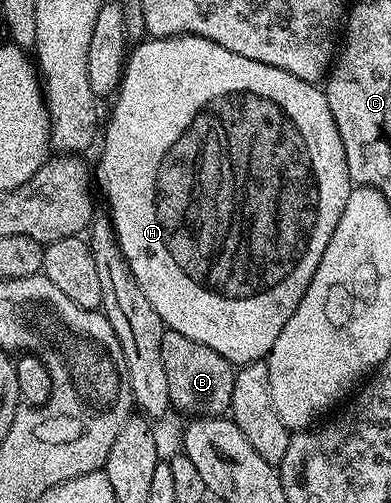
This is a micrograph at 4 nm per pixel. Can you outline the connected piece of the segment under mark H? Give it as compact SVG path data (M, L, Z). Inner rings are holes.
M186 34L171 35L167 39L147 37L132 46L113 102L111 116L108 119L106 116L105 130L101 135L103 152L99 155L97 187L107 198L106 210L115 227L115 237L133 277L137 277L137 285L141 285L141 293L145 293L145 297L149 297L149 305L157 309L164 328L181 333L201 345L209 345L209 349L221 353L221 357L228 359L232 365L266 360L285 321L293 317L293 309L297 309L305 289L309 289L309 281L313 281L313 273L317 273L321 253L325 253L325 245L329 245L329 237L333 237L333 229L337 229L345 201L353 190L345 165L341 133L337 133L333 113L329 113L326 94L316 84L301 81L301 77L293 77L293 73L285 69L277 69L261 61L249 61L249 57L229 53L229 49L205 37Z

